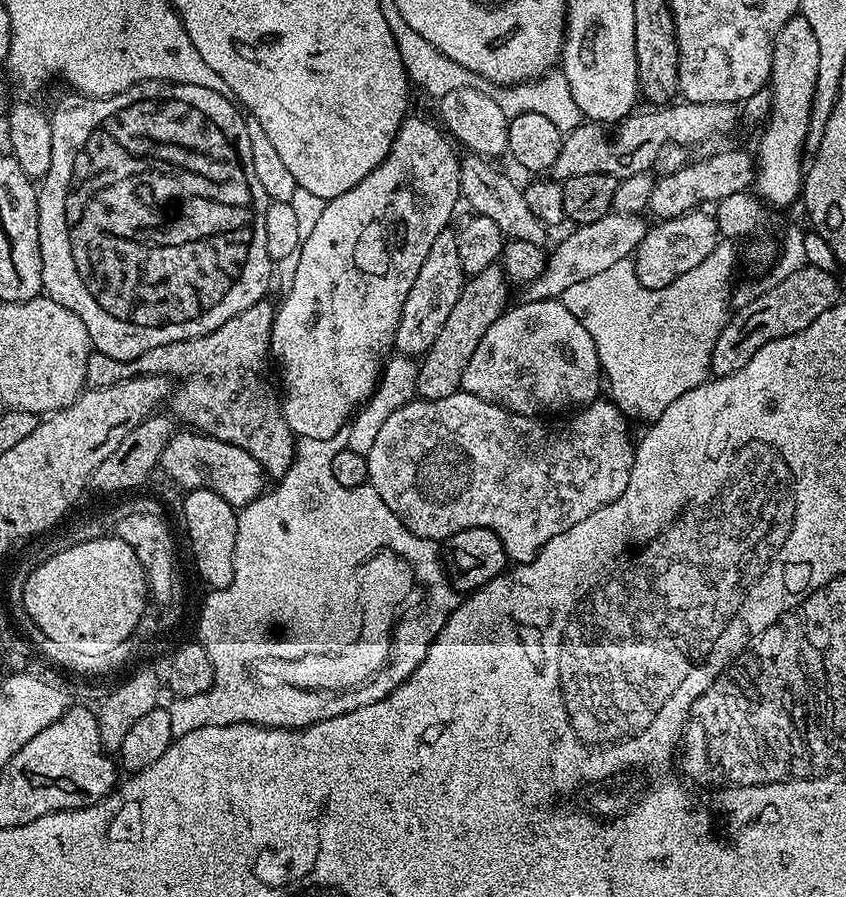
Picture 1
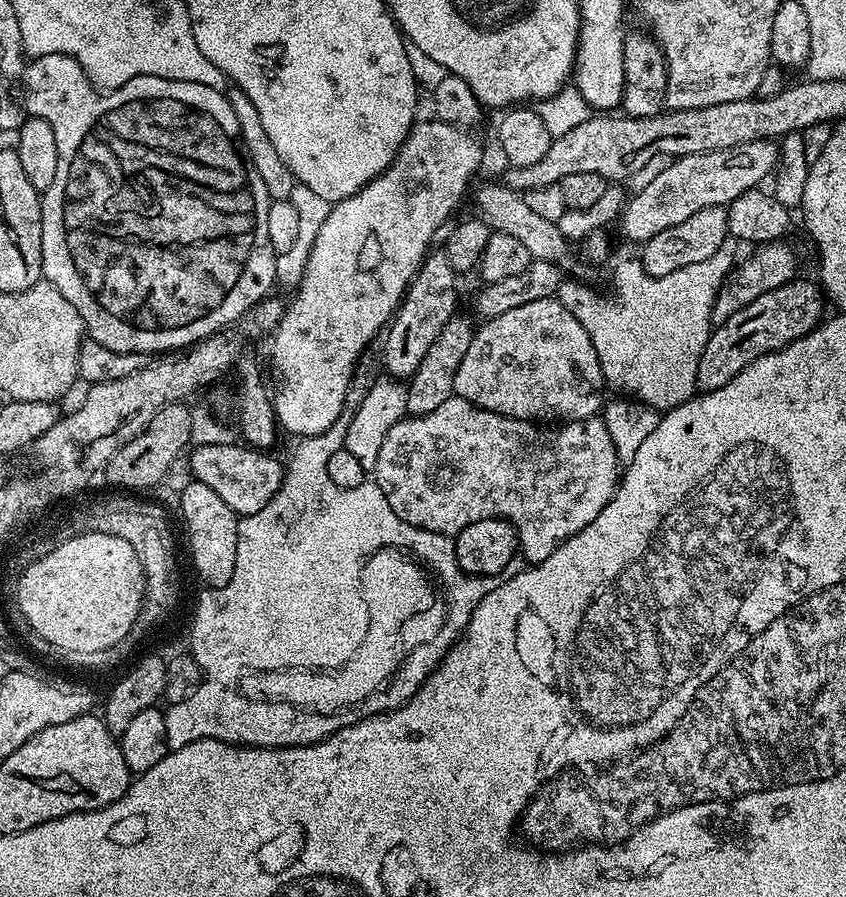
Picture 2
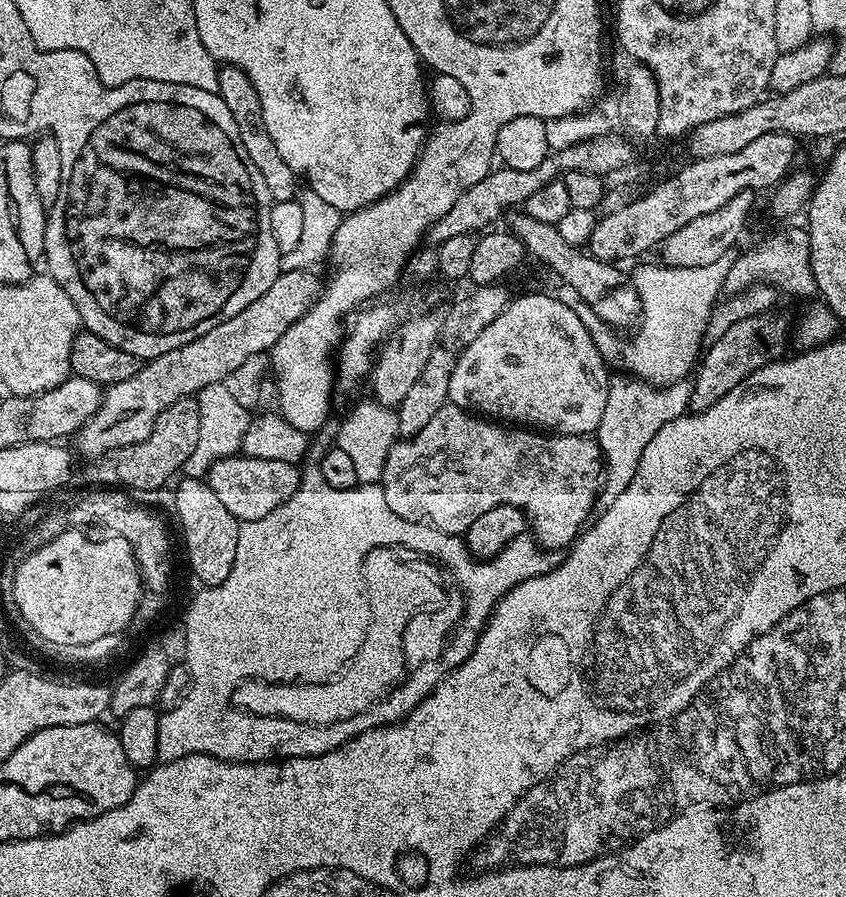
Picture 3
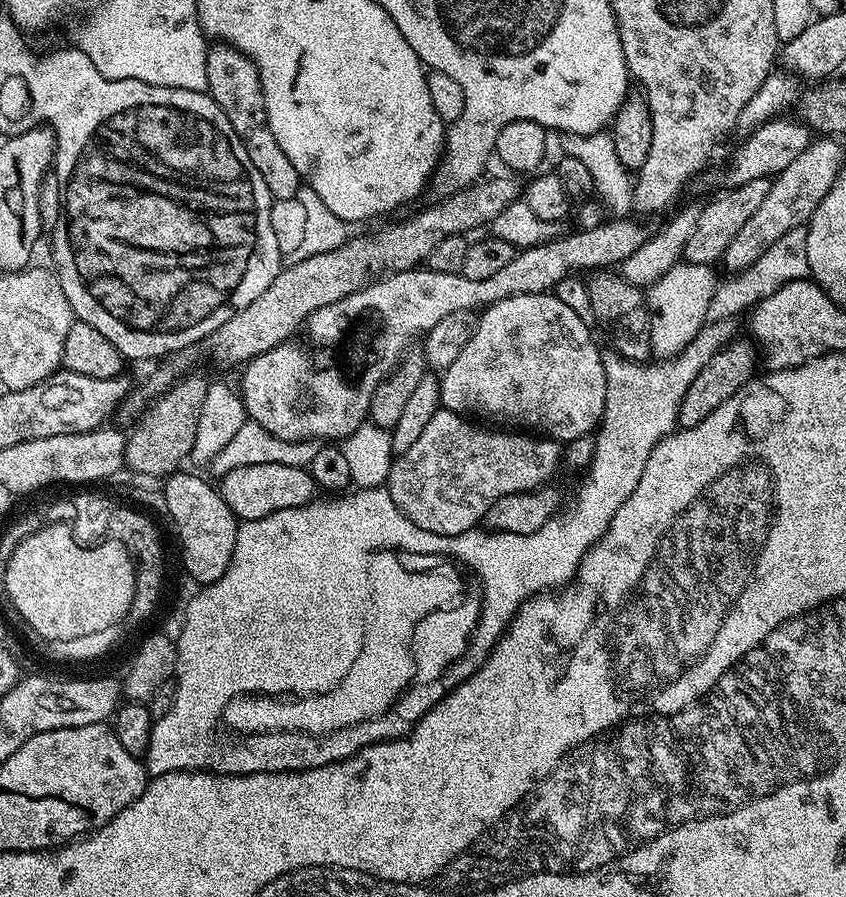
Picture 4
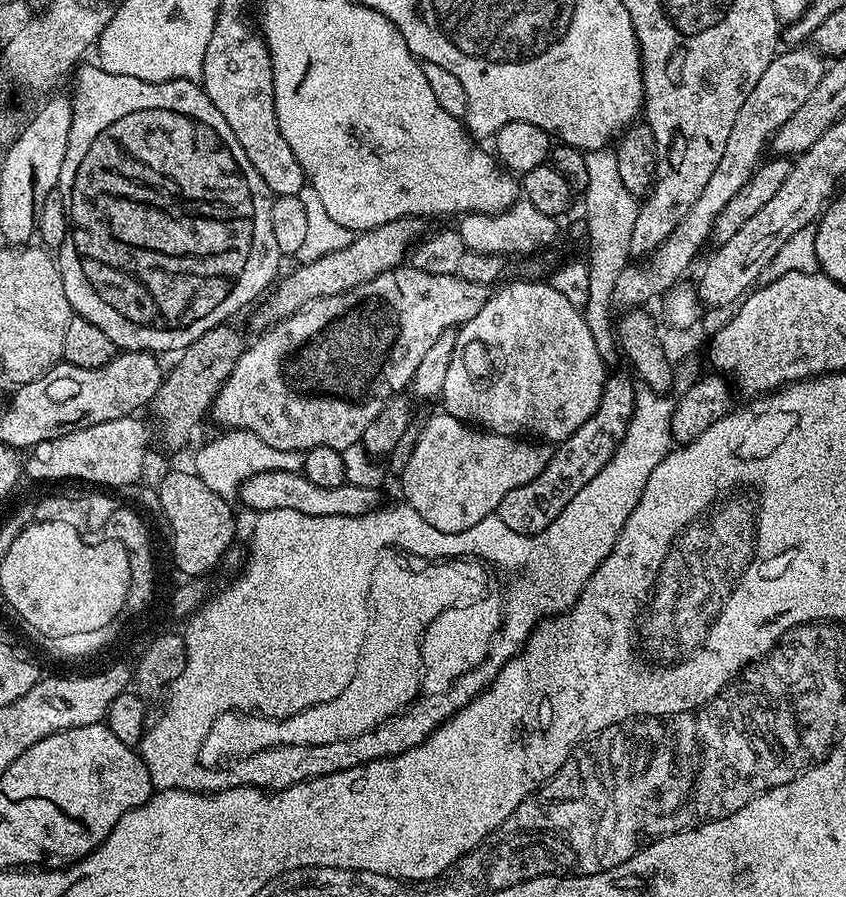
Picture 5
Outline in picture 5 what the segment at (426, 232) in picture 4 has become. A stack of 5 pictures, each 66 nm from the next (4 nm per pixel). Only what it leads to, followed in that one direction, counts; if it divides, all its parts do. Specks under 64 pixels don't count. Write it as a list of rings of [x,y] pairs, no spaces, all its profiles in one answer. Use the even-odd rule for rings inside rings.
[[[418,216],[398,218],[370,232],[353,235],[350,246],[342,246],[342,250],[334,250],[334,254],[322,254],[322,258],[314,258],[314,262],[296,266],[284,281],[281,279],[275,285],[274,291],[263,301],[265,304],[253,314],[253,326],[258,328],[257,330],[267,330],[290,314],[302,310],[302,306],[306,306],[312,300],[330,298],[330,294],[354,290],[354,286],[362,286],[378,278],[378,274],[401,267],[410,249],[425,235],[424,224],[425,221]]]

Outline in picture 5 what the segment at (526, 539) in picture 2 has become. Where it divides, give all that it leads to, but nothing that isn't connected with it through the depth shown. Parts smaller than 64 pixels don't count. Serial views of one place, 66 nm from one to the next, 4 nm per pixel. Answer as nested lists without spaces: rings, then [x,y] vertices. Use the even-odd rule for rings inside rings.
[[[437,412],[437,416],[423,422],[410,462],[398,477],[403,499],[434,530],[461,532],[493,515],[510,490],[518,490],[518,486],[526,486],[542,474],[553,454],[547,443],[499,436],[466,424],[449,412]]]

